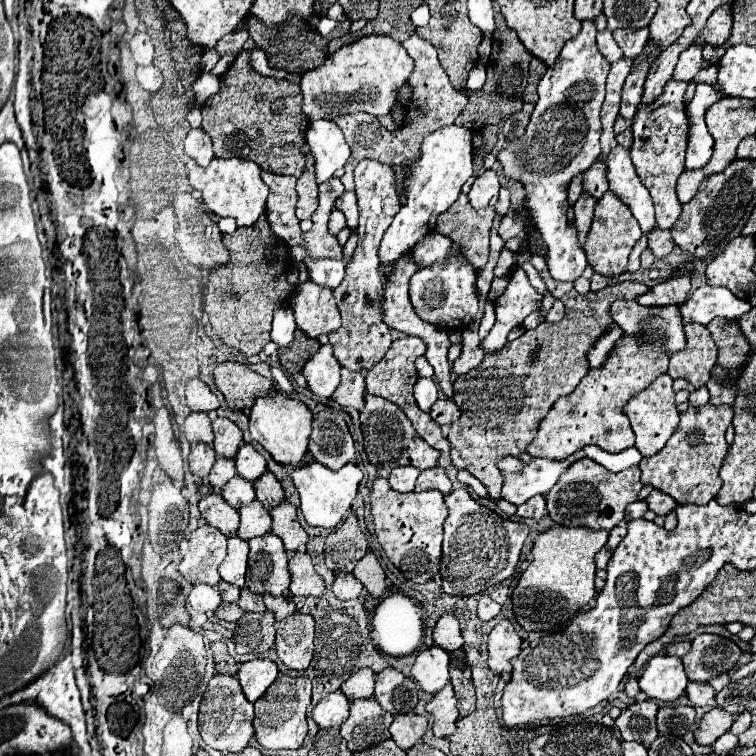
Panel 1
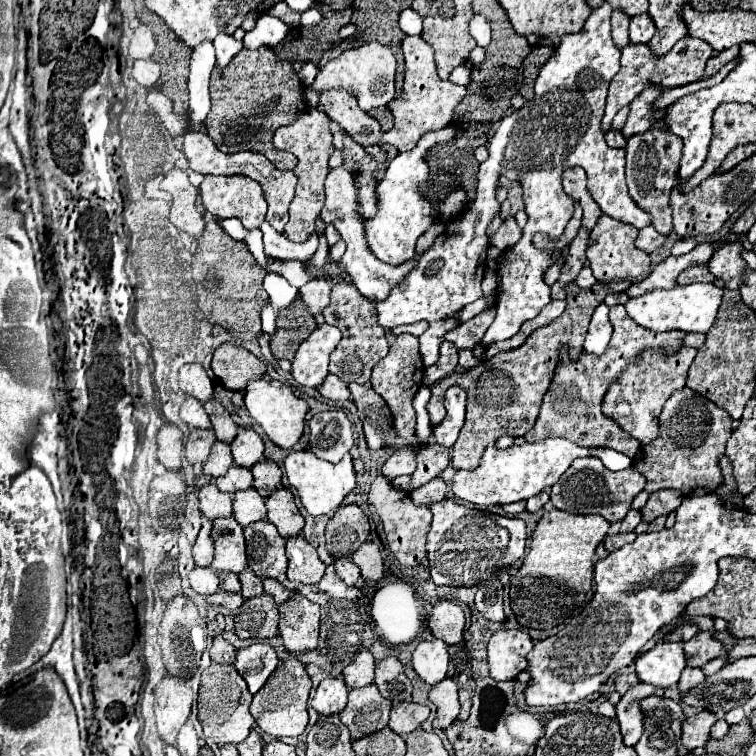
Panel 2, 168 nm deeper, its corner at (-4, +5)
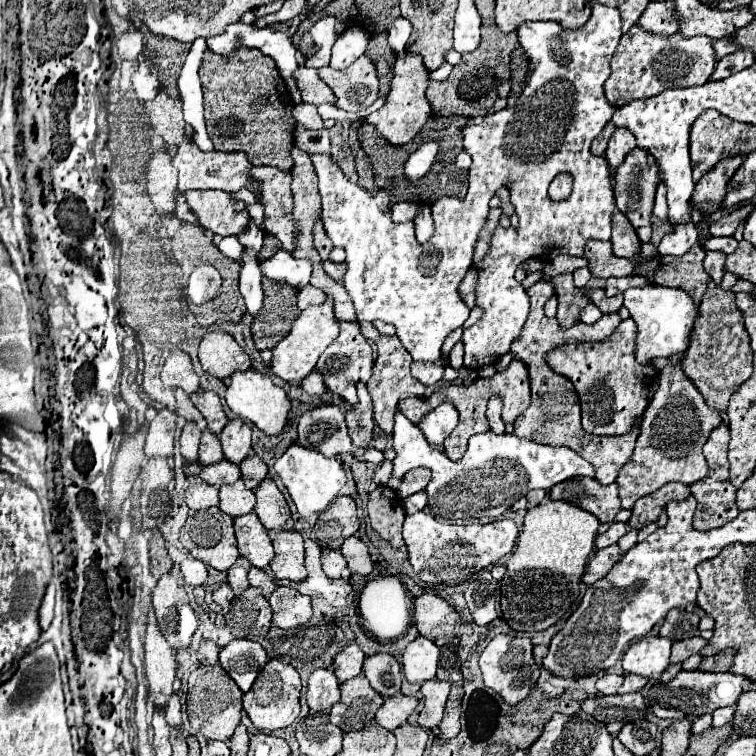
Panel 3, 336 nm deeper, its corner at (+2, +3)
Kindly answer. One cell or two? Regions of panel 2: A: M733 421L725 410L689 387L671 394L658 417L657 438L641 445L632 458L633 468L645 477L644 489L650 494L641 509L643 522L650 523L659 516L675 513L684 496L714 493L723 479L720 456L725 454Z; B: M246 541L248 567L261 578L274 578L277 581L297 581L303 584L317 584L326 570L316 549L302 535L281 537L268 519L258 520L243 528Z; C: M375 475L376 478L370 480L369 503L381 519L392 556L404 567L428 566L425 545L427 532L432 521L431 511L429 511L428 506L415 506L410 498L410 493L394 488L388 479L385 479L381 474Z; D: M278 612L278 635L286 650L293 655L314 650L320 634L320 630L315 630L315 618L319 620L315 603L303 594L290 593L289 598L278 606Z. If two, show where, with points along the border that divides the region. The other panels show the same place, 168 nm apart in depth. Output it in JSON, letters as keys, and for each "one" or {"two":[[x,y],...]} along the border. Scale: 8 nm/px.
{"A":{"two":[[650,495],[654,491],[664,488],[678,489],[684,495]]},"B":{"two":[[284,537],[285,555],[287,558],[286,577]]},"C":"one","D":"one"}

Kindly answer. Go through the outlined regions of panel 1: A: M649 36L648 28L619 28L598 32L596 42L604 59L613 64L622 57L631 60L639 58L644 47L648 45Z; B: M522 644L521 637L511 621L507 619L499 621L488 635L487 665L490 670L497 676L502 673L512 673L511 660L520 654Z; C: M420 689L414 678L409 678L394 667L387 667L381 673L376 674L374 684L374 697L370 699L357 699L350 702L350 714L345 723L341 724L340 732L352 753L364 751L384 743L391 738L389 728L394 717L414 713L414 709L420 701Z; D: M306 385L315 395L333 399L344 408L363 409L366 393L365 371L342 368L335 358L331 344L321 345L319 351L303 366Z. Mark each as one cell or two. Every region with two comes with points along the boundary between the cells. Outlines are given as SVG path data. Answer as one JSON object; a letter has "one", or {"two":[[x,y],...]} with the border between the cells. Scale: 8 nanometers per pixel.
{"A":{"two":[[612,30],[611,35],[624,56]]},"B":"one","C":{"two":[[373,698],[384,710],[387,710],[394,716]]},"D":{"two":[[342,368],[340,371],[340,381],[334,389],[332,398]]}}

